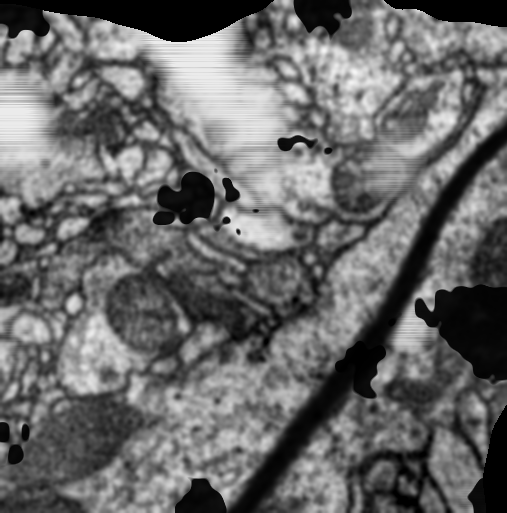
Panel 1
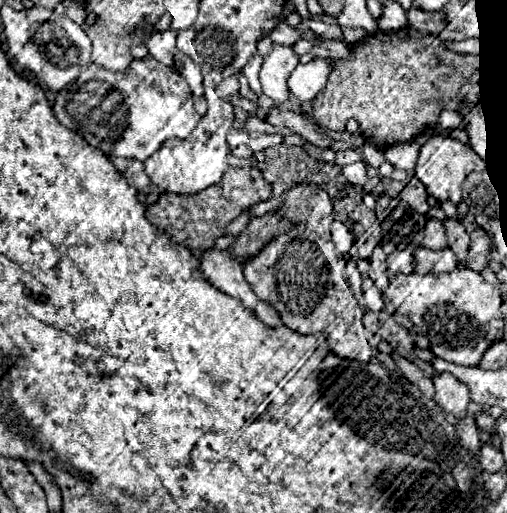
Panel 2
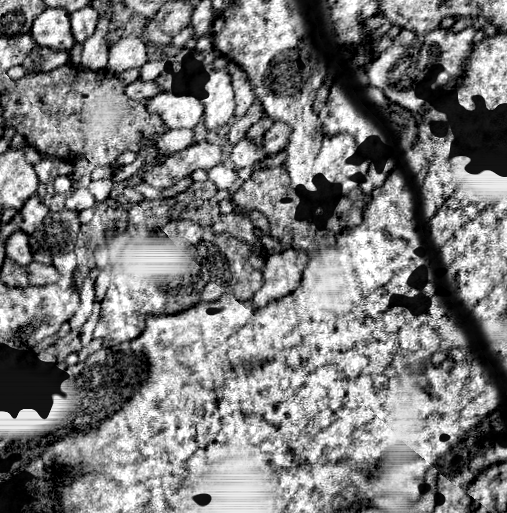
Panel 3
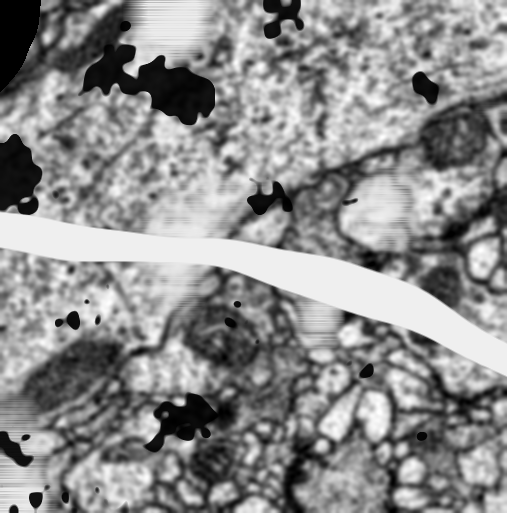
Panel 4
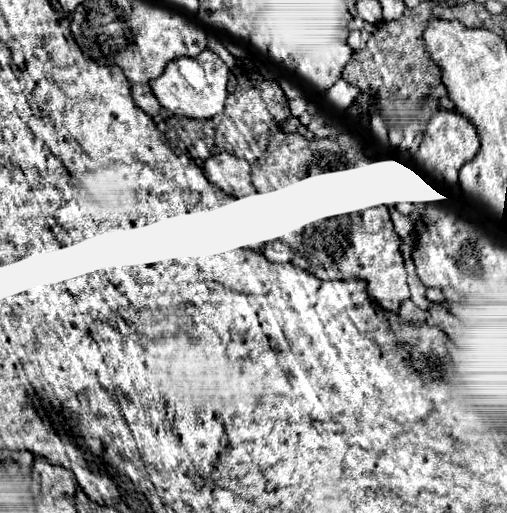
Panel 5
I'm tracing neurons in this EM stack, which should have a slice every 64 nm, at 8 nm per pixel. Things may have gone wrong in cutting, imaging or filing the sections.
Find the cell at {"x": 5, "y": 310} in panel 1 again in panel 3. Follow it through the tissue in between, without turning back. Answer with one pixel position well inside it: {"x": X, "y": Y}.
{"x": 14, "y": 276}

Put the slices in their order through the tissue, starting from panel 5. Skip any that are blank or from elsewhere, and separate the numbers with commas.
5, 4, 3, 2, 1

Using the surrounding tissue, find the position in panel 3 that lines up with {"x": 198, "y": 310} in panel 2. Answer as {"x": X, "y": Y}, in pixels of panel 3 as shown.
{"x": 307, "y": 314}

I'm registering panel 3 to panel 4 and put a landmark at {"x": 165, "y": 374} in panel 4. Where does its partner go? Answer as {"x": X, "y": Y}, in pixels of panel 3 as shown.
{"x": 124, "y": 302}

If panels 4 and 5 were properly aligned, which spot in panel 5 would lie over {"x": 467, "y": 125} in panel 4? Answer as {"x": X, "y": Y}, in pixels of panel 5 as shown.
{"x": 89, "y": 23}

